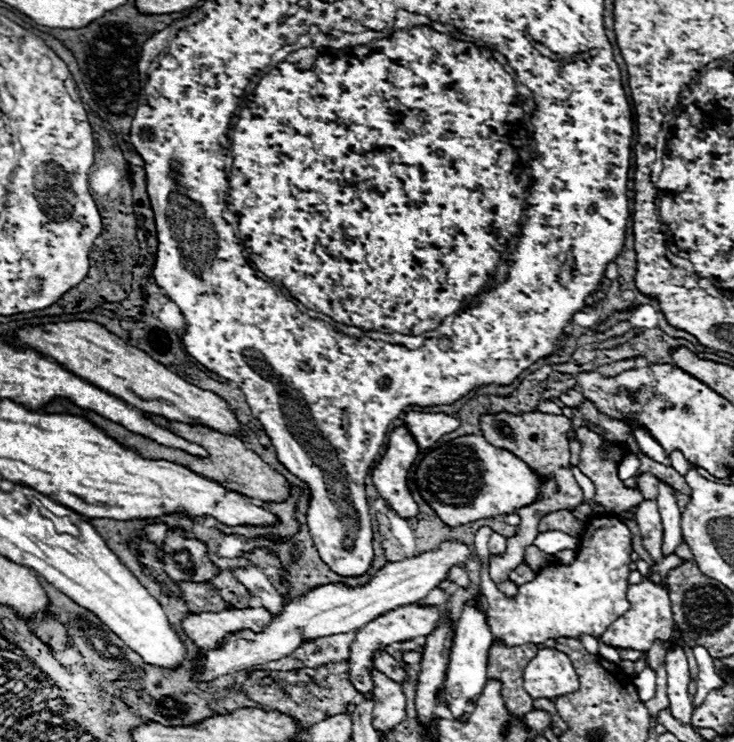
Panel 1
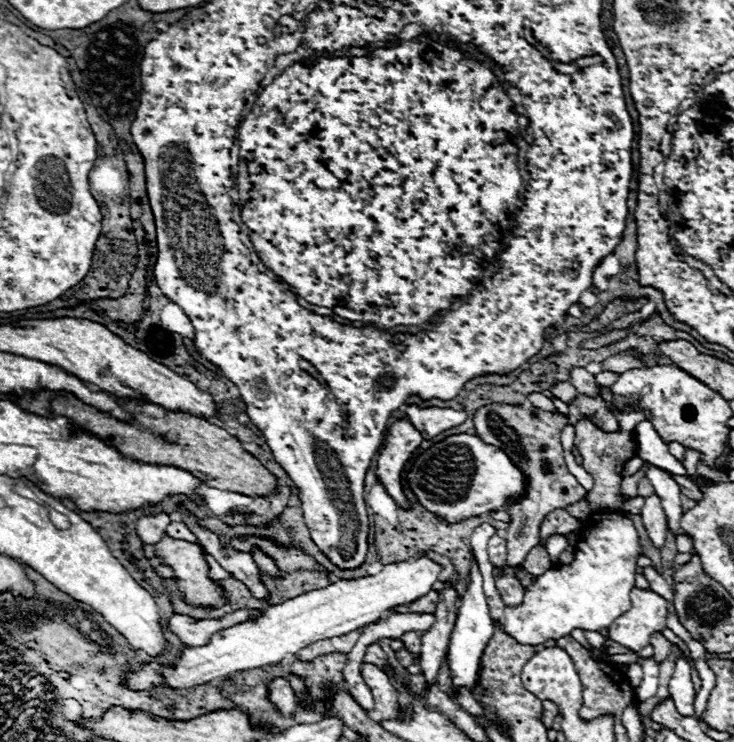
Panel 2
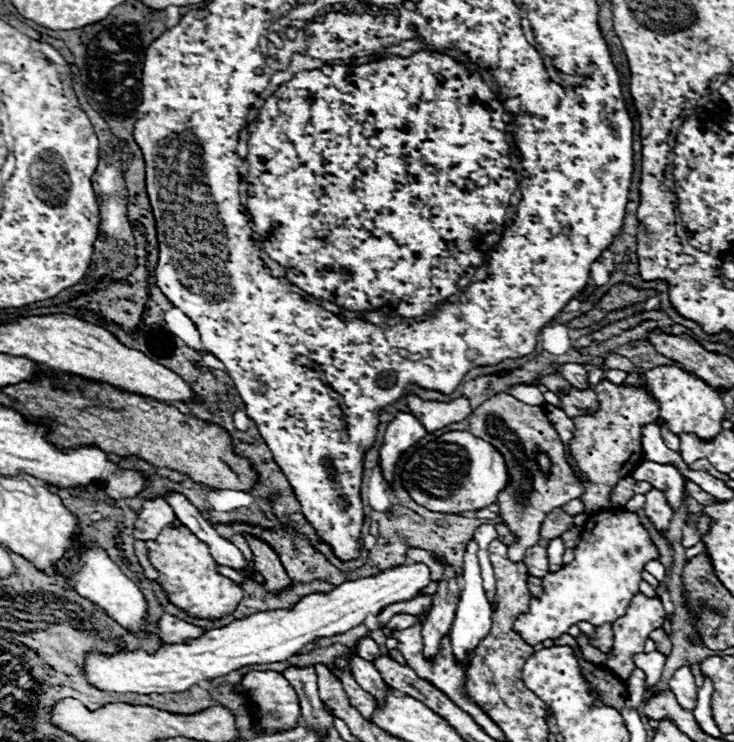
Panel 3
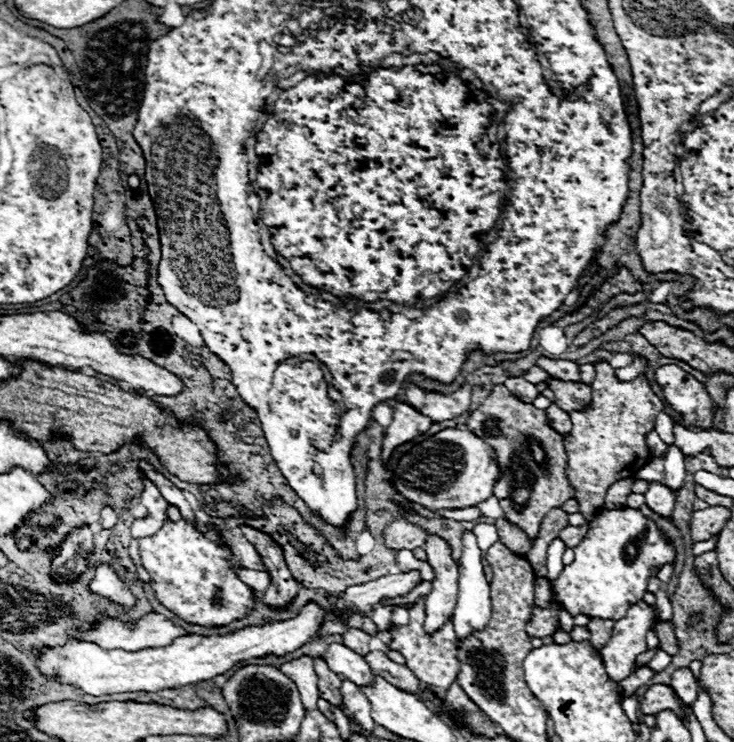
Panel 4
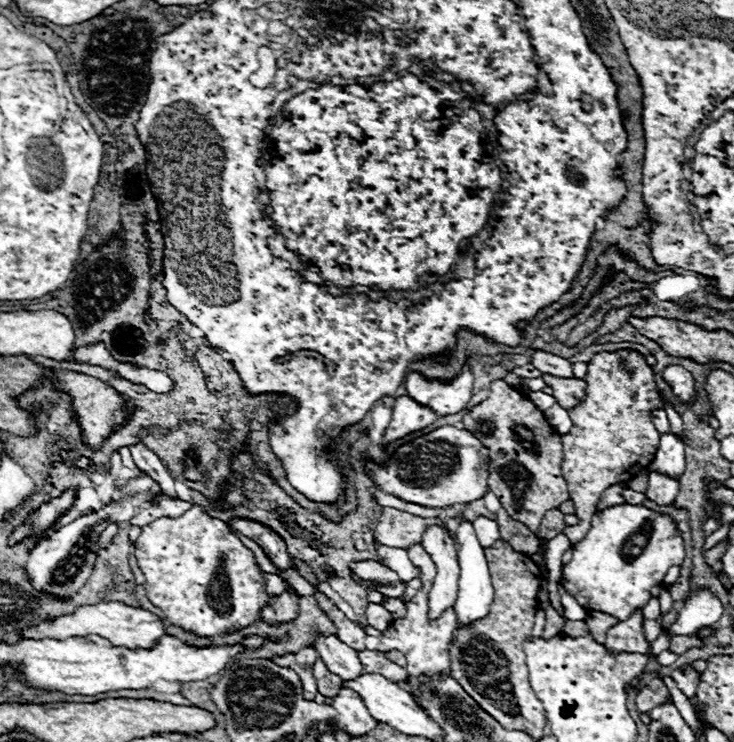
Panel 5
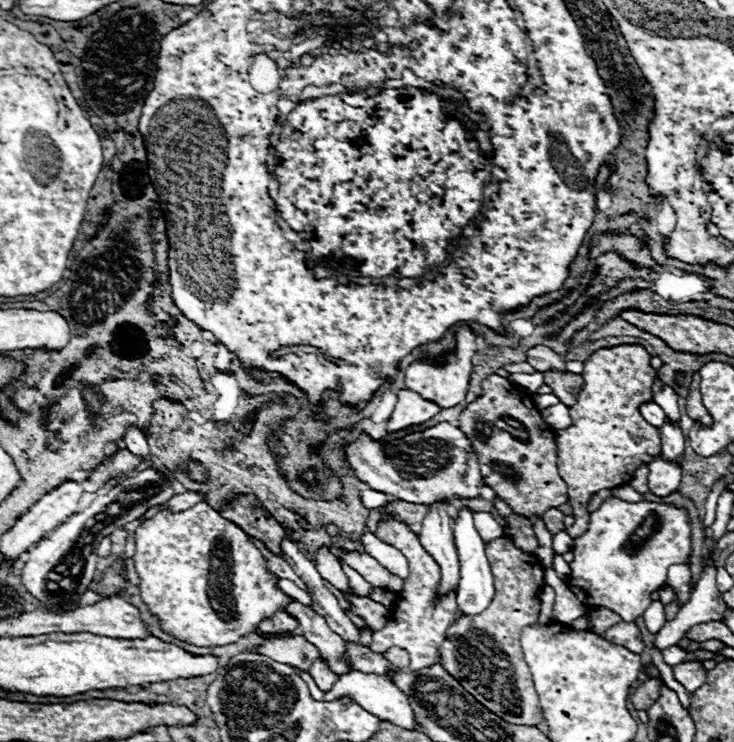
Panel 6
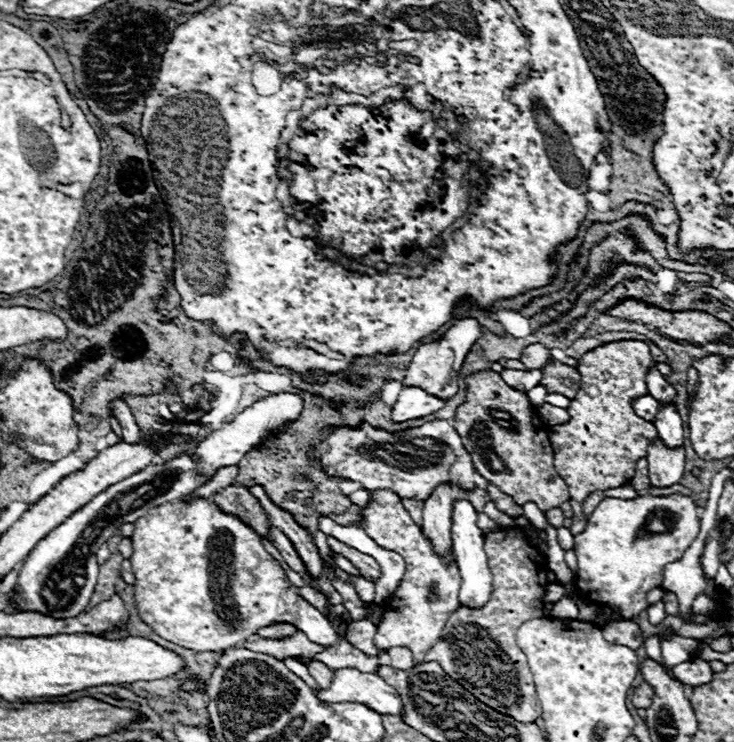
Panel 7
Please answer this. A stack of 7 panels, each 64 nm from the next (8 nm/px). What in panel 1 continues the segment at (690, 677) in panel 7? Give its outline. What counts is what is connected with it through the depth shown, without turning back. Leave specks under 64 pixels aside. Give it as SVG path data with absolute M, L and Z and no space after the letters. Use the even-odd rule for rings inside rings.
M672 646L666 654L666 672L668 672L668 708L670 714L680 724L690 724L692 720L692 698L688 696L688 662L682 646Z

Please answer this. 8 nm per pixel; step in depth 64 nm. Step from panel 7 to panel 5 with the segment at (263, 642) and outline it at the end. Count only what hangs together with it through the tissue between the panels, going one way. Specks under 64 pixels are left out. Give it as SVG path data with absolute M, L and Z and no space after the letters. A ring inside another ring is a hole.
M304 648L298 654L286 654L282 658L274 658L274 662L282 668L290 668L292 672L296 672L300 676L302 688L304 688L304 698L306 700L314 700L318 688L316 688L316 678L312 676L312 664L316 658L316 650L314 648Z

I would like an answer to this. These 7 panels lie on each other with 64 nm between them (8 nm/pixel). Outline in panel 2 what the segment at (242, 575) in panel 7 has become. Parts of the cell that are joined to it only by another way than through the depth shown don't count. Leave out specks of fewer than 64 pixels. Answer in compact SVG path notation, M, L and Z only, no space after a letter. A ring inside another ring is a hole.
M164 536L156 544L156 554L164 564L172 566L176 582L188 604L222 604L222 588L208 578L208 564L196 544ZM364 664L362 676L366 684L370 686L374 698L376 698L376 714L380 720L392 720L398 716L400 702L398 702L398 690L394 688L392 680L376 666Z

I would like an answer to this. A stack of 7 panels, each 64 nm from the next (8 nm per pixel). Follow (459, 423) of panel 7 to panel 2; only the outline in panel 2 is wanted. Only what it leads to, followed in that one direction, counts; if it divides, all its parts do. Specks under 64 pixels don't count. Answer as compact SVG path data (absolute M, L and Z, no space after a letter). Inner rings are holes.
M488 404L480 408L474 416L476 434L492 444L504 450L516 466L520 466L528 478L528 494L524 502L514 502L508 506L508 514L512 516L512 524L506 532L508 542L508 558L506 566L514 568L520 566L528 554L530 548L538 546L540 536L540 524L546 514L550 514L556 508L566 508L578 500L584 500L586 490L576 482L576 478L568 472L564 462L564 448L560 444L560 432L568 424L568 418L558 412L544 412L540 408L528 406L508 406L508 404Z

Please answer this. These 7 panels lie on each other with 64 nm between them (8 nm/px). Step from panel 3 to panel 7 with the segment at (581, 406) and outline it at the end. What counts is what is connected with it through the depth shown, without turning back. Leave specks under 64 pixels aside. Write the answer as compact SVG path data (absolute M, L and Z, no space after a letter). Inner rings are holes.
M556 360L548 362L548 366L544 366L542 370L542 386L548 388L550 394L562 394L568 400L576 398L576 392L582 388L582 378L578 374L578 370L560 364Z

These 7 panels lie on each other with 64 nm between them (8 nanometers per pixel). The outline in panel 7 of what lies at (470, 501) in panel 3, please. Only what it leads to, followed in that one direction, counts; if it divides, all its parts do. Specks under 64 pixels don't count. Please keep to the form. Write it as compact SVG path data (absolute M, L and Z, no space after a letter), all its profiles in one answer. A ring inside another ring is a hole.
M434 420L420 428L410 428L398 434L376 430L362 424L358 430L338 428L310 456L320 458L332 476L344 476L362 484L366 490L392 490L400 498L426 500L440 484L448 482L464 490L474 490L476 468L466 452L460 436L448 420Z

